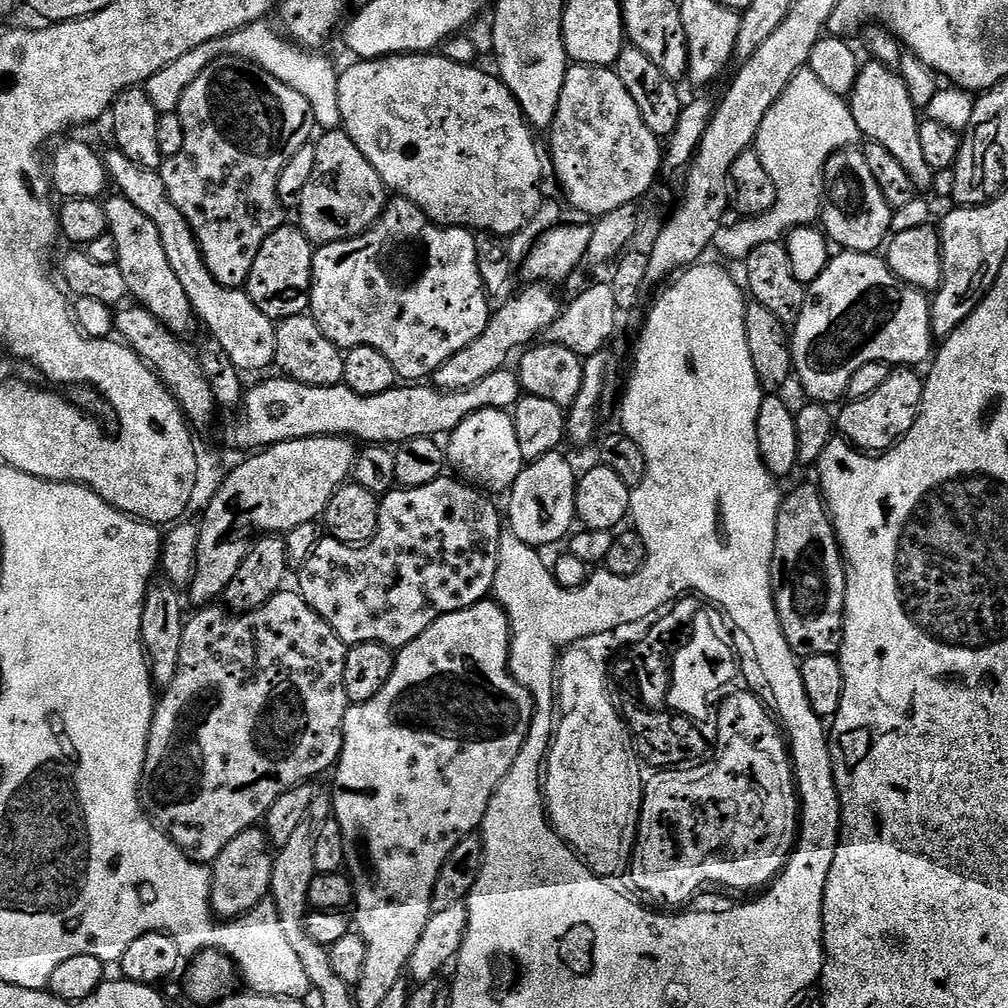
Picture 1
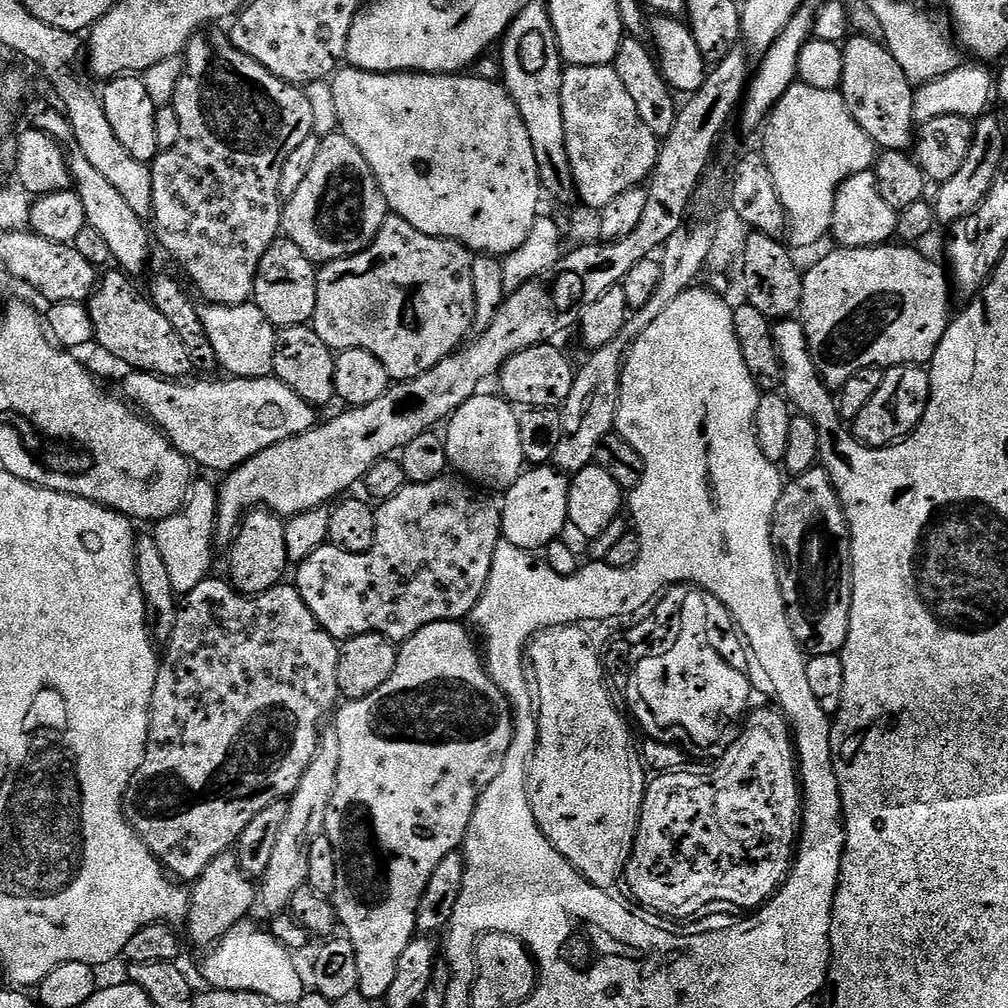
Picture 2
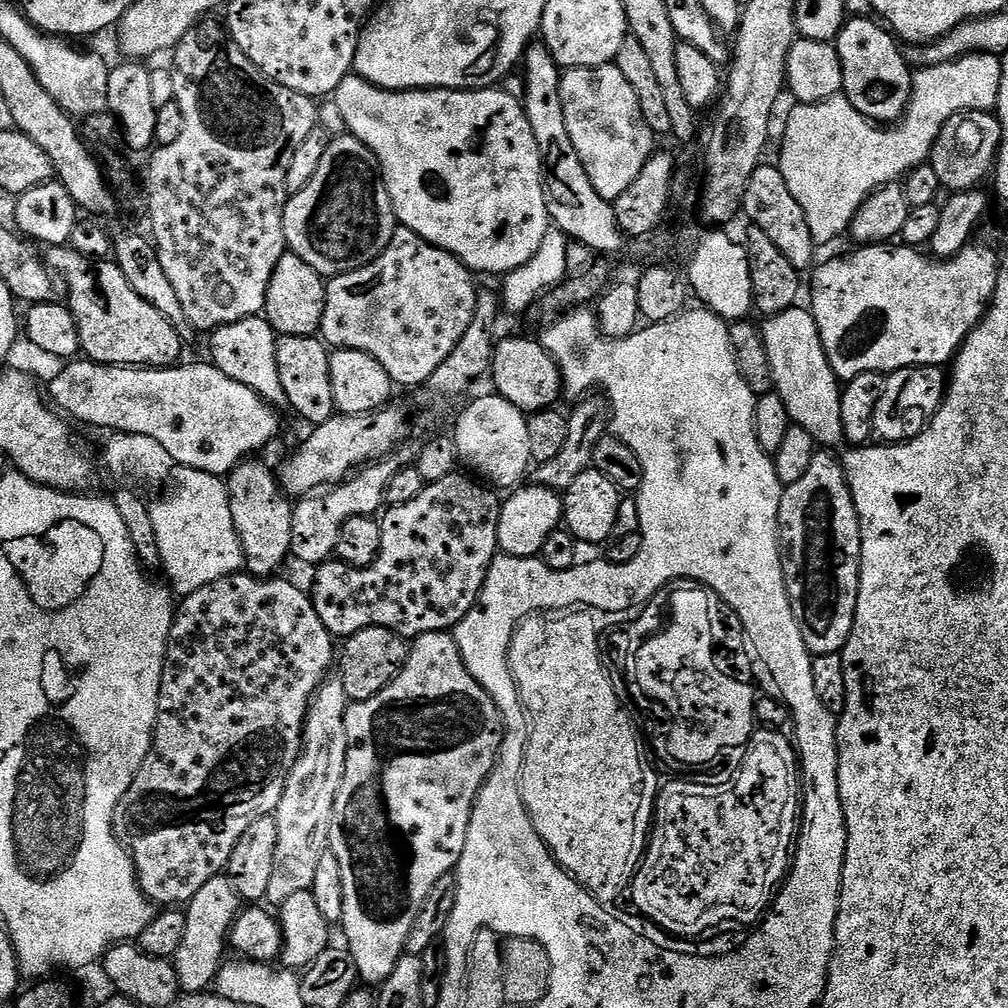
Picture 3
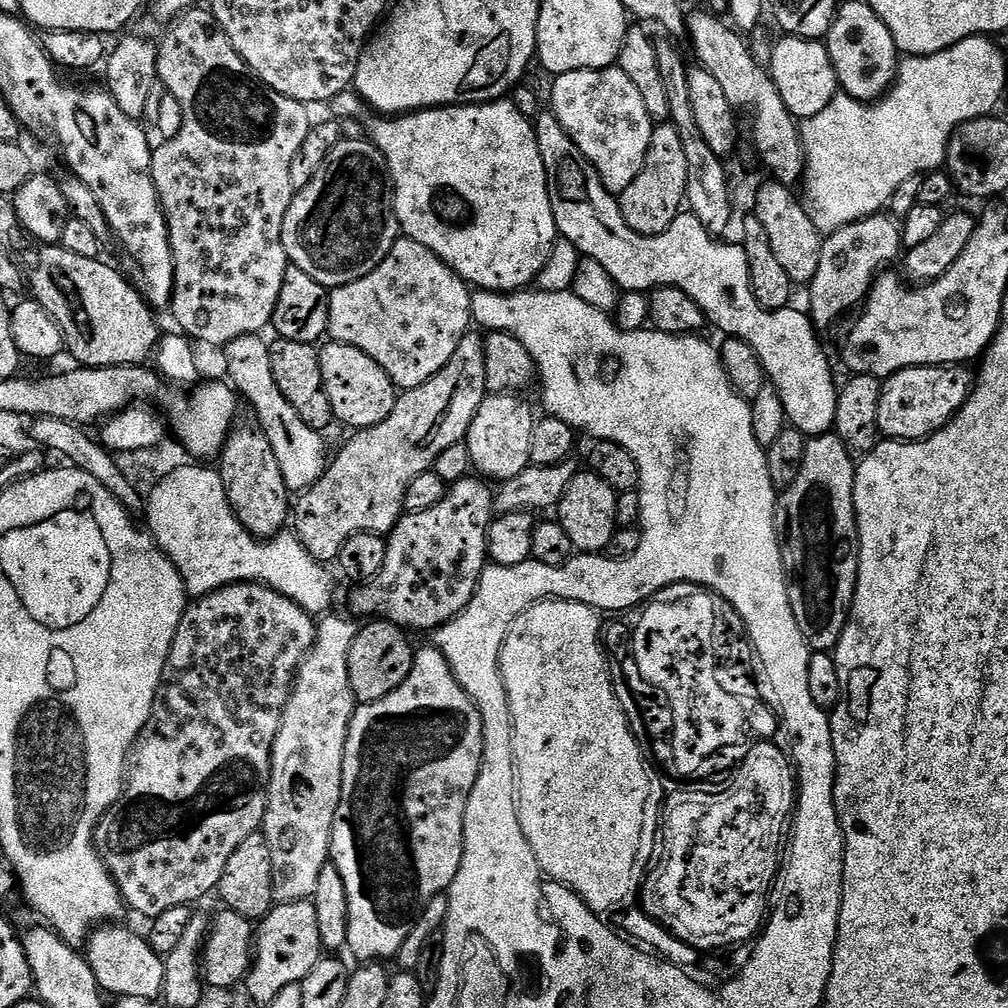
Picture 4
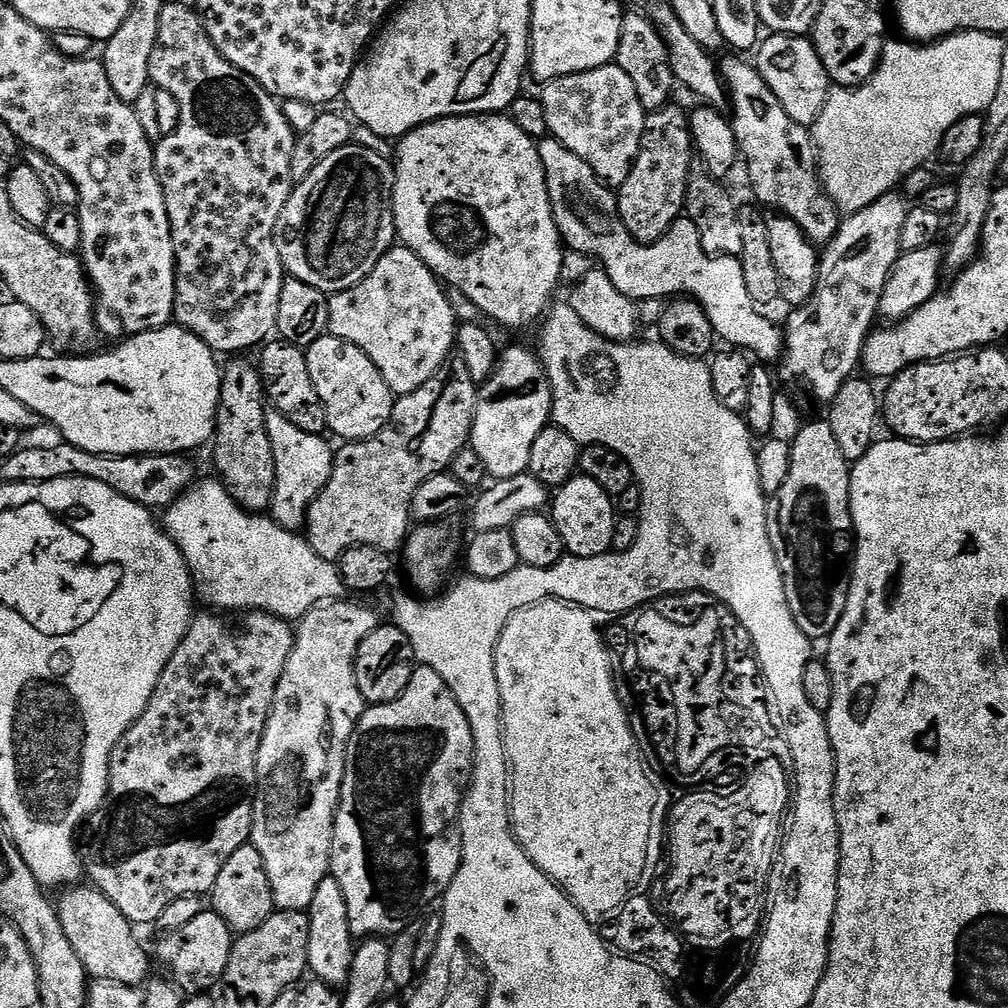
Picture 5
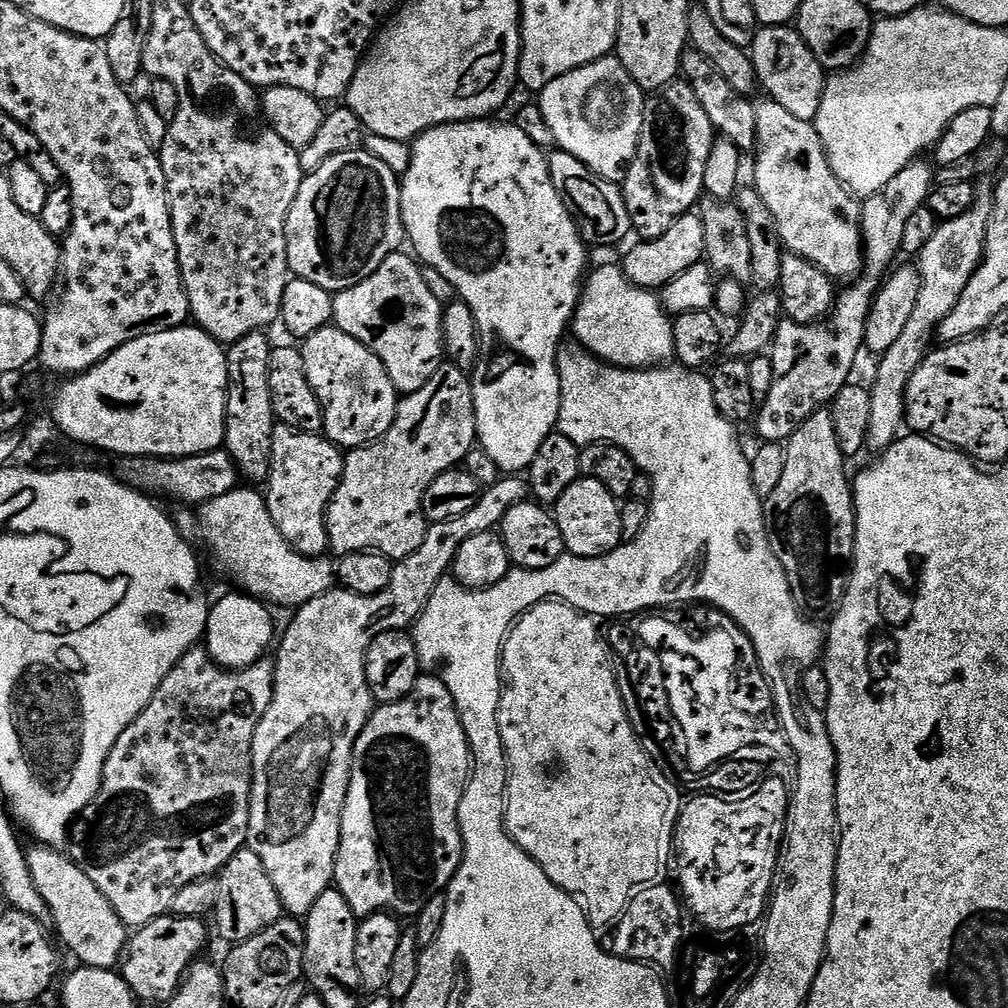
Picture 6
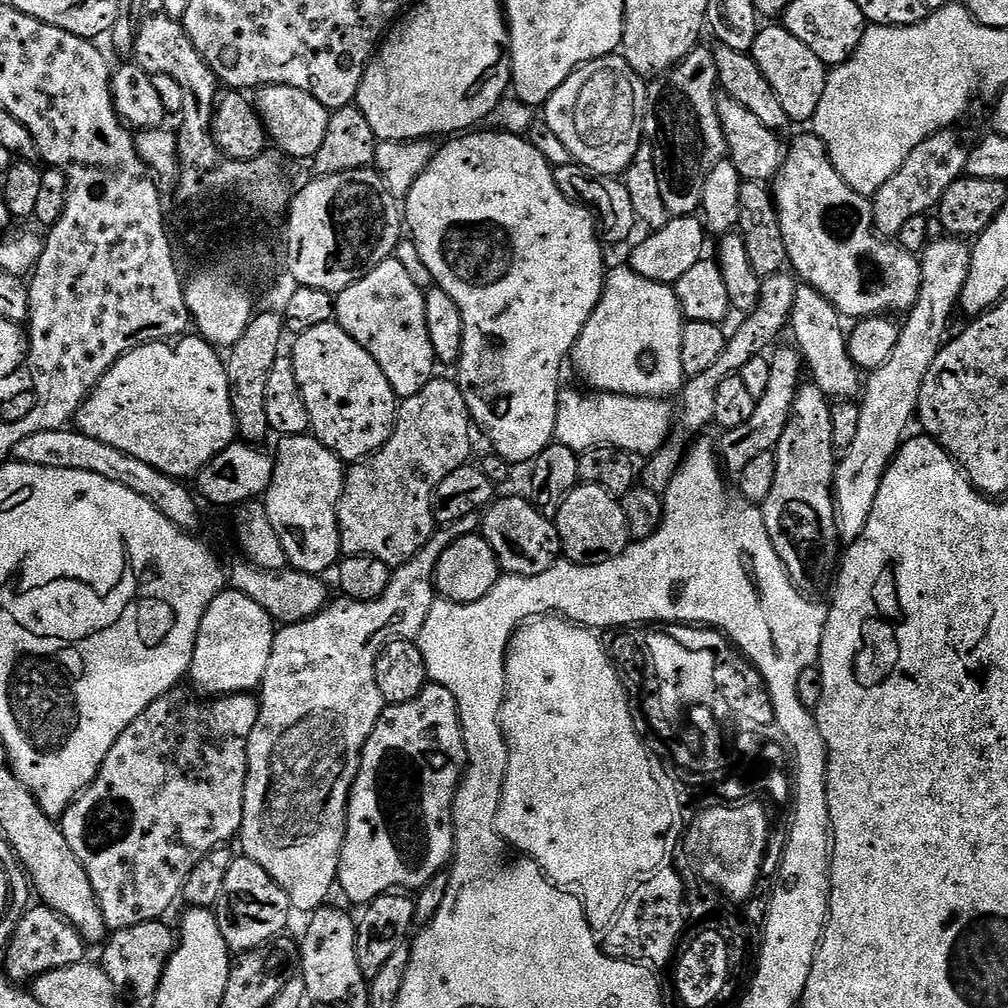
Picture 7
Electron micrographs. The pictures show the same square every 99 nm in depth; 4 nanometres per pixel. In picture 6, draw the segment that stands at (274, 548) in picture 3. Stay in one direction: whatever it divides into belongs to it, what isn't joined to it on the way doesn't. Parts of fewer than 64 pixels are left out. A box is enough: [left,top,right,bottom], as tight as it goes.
[223,331,278,486]

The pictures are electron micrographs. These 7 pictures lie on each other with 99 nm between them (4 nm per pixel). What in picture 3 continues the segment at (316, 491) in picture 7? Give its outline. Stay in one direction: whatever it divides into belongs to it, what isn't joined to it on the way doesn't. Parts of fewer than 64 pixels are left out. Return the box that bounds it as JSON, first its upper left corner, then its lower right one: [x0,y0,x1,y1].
[211,315,285,406]

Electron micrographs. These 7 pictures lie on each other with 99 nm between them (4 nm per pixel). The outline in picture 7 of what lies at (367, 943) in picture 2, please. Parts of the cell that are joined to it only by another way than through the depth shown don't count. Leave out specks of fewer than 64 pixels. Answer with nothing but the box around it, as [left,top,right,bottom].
[339,683,465,906]

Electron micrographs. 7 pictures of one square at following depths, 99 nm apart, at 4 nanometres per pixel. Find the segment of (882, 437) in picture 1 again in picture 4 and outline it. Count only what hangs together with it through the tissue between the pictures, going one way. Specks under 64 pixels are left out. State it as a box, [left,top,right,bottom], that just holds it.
[878,366,974,442]

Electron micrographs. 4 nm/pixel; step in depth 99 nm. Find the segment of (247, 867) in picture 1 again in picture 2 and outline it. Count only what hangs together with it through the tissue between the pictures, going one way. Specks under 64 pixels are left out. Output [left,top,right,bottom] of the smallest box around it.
[186,851,258,949]

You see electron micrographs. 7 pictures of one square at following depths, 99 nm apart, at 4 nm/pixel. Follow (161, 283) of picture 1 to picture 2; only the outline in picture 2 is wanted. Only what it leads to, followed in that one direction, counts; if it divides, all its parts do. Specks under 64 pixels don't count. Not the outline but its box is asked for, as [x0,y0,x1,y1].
[70,150,154,278]

